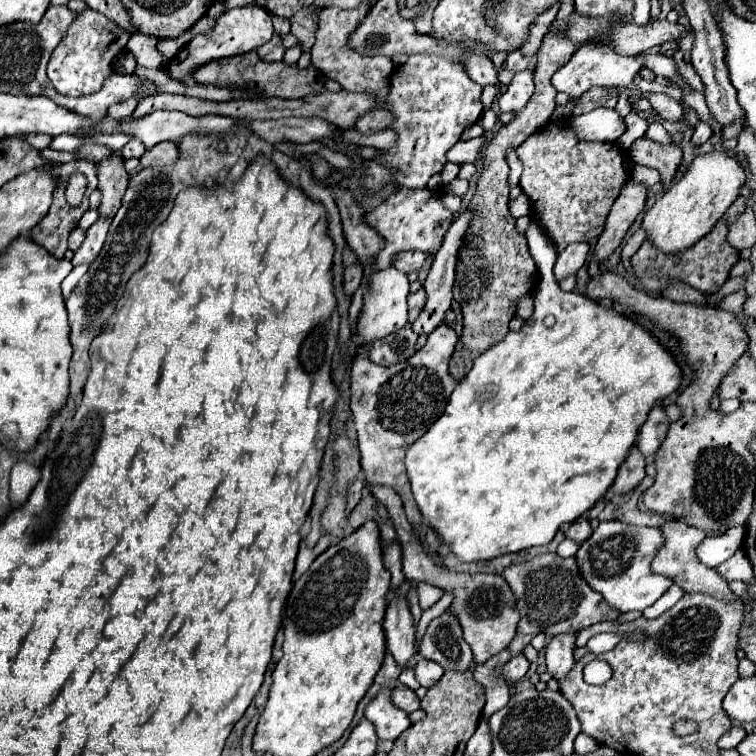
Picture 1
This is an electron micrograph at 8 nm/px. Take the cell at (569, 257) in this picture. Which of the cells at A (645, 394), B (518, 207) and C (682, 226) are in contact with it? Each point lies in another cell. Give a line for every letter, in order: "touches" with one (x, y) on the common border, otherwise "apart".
A: touches (553, 268)
B: apart
C: apart

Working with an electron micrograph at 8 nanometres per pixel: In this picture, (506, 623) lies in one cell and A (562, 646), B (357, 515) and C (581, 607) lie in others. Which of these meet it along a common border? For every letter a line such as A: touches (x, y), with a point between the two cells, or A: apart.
A: apart
B: touches (386, 511)
C: touches (516, 599)

